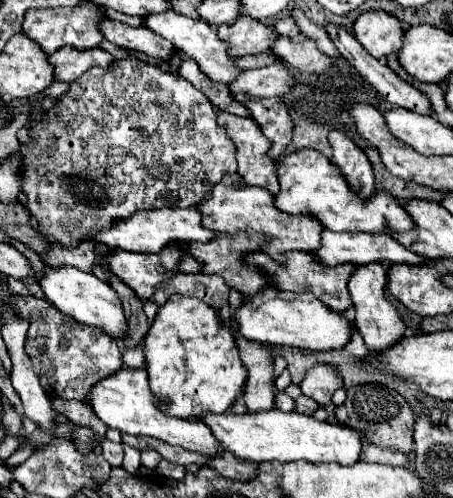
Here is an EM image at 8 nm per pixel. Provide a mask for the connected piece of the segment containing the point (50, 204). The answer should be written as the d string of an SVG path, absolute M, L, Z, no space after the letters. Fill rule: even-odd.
M127 58L127 60L115 60L111 66L101 68L95 66L87 70L81 78L71 82L71 88L67 94L63 94L57 104L45 114L43 120L39 120L29 130L29 142L21 146L21 156L25 160L23 168L23 194L27 198L27 210L29 216L37 220L37 226L107 226L111 228L113 222L125 220L123 214L135 214L137 210L155 210L155 208L191 208L199 204L207 194L211 194L213 186L223 178L227 172L237 172L235 166L235 146L231 146L231 138L227 138L227 130L217 124L217 112L215 106L211 106L211 100L191 86L185 78L173 72L165 72L161 66L151 66L147 62Z

